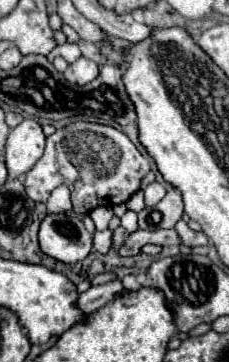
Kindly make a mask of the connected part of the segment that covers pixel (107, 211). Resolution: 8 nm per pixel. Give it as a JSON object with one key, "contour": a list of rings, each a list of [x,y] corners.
{"contour":[[[98,206],[98,208],[94,208],[94,210],[90,212],[90,216],[92,216],[94,226],[96,226],[98,230],[106,230],[106,228],[108,228],[108,222],[110,222],[110,218],[112,218],[114,214],[112,214],[112,208],[108,208],[108,206]]]}

